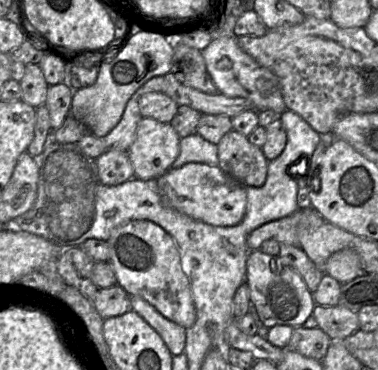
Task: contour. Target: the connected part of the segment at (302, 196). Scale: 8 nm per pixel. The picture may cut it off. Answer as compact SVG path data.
M319 142L309 158L301 159L301 163L293 164L289 169L289 173L295 177L297 183L297 205L299 209L311 207L308 184L310 180L318 176L319 159L326 148L323 143Z

